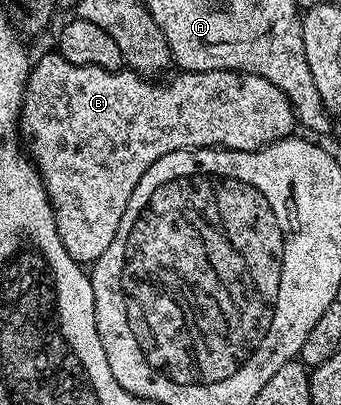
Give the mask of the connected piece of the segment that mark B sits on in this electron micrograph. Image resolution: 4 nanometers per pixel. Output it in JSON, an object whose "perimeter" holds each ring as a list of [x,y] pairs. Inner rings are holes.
{"perimeter":[[[59,52],[44,54],[40,59],[35,59],[34,65],[28,73],[28,86],[24,89],[24,105],[20,107],[18,119],[18,130],[26,143],[27,153],[33,162],[36,163],[37,170],[40,171],[41,178],[44,179],[44,186],[48,189],[48,198],[52,201],[52,211],[56,217],[56,227],[62,236],[62,244],[66,244],[68,254],[81,264],[91,264],[110,248],[110,243],[114,240],[114,232],[118,232],[118,224],[122,224],[122,212],[126,212],[126,204],[138,188],[138,180],[162,156],[170,152],[179,150],[203,150],[205,148],[223,148],[225,150],[261,150],[263,146],[269,146],[271,142],[279,142],[280,139],[289,137],[293,133],[292,128],[296,126],[295,114],[292,110],[290,100],[270,80],[266,80],[257,74],[241,74],[238,70],[207,70],[206,72],[177,73],[177,78],[173,82],[168,82],[165,86],[156,80],[141,78],[139,74],[133,74],[131,70],[103,70],[93,66],[75,66],[70,64]]]}

